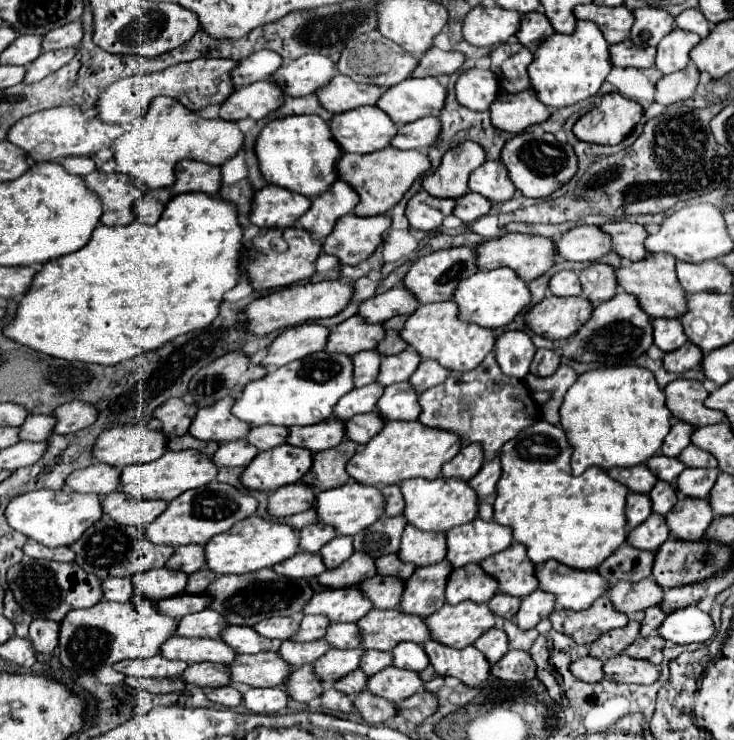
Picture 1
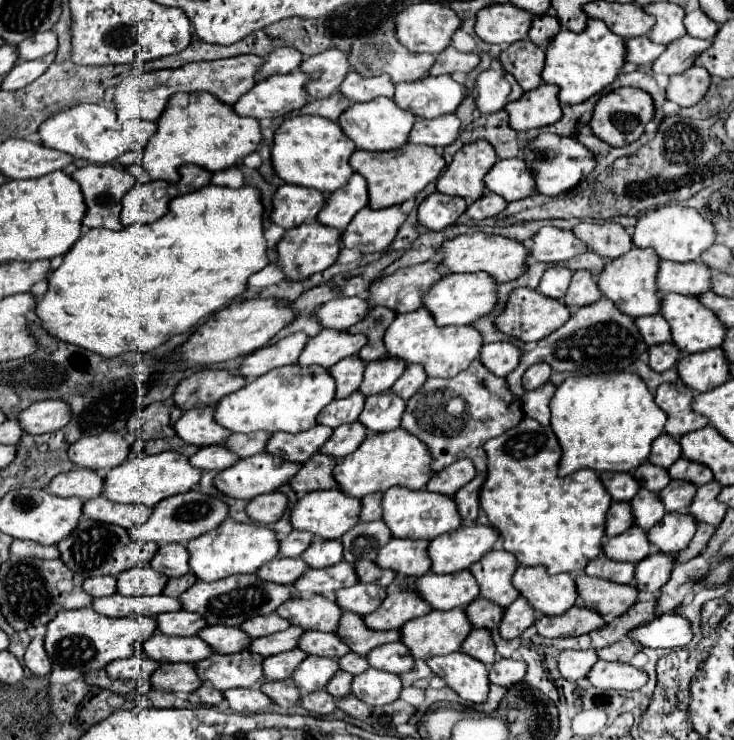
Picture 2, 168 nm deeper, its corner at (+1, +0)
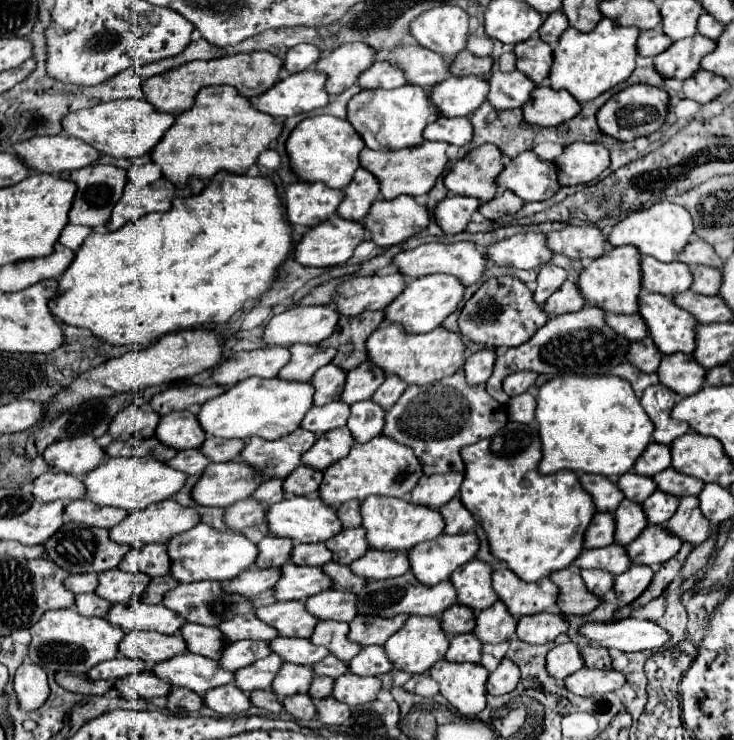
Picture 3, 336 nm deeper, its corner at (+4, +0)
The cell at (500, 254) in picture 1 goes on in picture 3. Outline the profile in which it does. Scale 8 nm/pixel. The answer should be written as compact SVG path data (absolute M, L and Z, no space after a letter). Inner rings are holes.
M427 243L427 245L419 245L415 249L409 251L401 251L393 257L391 265L397 267L397 271L407 277L407 279L417 279L423 275L431 275L431 273L447 273L457 277L465 287L477 283L483 277L485 271L485 263L487 259L483 259L483 249L477 249L473 243Z

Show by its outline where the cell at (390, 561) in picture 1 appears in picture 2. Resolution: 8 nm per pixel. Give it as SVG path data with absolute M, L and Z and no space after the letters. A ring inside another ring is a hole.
M360 559L356 563L356 571L358 571L360 583L376 583L376 585L388 587L396 579L396 573L392 569L382 569L368 559Z

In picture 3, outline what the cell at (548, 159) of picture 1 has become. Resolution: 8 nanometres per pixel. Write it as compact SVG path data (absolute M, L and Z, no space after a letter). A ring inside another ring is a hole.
M573 143L565 147L563 155L555 159L559 169L559 183L579 185L597 179L611 163L609 149L603 143Z

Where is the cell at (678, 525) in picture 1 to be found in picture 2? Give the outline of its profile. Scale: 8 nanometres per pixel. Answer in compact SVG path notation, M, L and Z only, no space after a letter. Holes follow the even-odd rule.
M666 513L650 531L650 543L670 555L682 551L698 529L698 521L688 513Z

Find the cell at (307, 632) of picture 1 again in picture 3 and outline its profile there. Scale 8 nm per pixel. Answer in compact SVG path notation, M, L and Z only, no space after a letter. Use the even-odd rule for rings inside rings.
M235 641L223 649L223 655L219 659L219 665L225 671L237 671L241 667L247 667L263 657L267 657L271 651L267 651L267 643L251 643L251 641Z

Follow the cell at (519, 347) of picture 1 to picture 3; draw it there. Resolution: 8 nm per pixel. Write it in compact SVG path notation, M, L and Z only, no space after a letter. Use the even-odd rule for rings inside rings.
M481 349L481 351L473 353L473 355L469 355L465 359L465 365L463 365L467 383L469 385L485 383L491 377L493 363L495 363L495 353L491 349Z

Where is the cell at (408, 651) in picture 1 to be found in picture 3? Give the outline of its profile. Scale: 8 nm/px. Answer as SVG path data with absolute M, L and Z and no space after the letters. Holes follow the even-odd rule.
M363 647L349 663L349 671L359 677L379 677L391 671L391 663L385 659L383 647Z

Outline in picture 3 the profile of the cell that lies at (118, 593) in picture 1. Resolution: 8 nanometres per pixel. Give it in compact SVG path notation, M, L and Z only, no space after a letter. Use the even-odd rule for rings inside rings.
M81 573L81 575L69 575L63 581L65 589L75 591L75 593L91 593L97 587L97 575L91 573Z

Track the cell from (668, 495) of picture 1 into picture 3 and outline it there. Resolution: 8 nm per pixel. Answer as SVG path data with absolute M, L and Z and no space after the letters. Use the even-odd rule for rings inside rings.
M629 499L621 501L615 511L615 543L629 545L647 527L647 521L643 519L643 511L639 511L639 507L641 505L631 503Z

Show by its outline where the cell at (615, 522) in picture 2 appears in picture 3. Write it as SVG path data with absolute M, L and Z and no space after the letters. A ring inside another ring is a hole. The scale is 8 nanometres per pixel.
M595 513L587 531L585 531L585 539L583 539L583 547L585 549L595 549L595 547L607 547L613 543L615 537L615 521L613 515L599 515Z

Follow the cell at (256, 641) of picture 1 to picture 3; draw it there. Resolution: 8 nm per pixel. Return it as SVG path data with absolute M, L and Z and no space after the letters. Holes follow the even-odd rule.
M185 623L181 627L181 637L191 653L203 655L209 659L219 659L223 647L225 647L225 643L223 643L223 639L219 639L219 631L215 631L215 627Z

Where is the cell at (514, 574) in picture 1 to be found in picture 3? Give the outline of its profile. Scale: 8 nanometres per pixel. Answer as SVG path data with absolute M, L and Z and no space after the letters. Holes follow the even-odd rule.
M479 559L455 569L449 581L457 591L457 603L473 611L483 611L497 601L491 591L491 567Z

